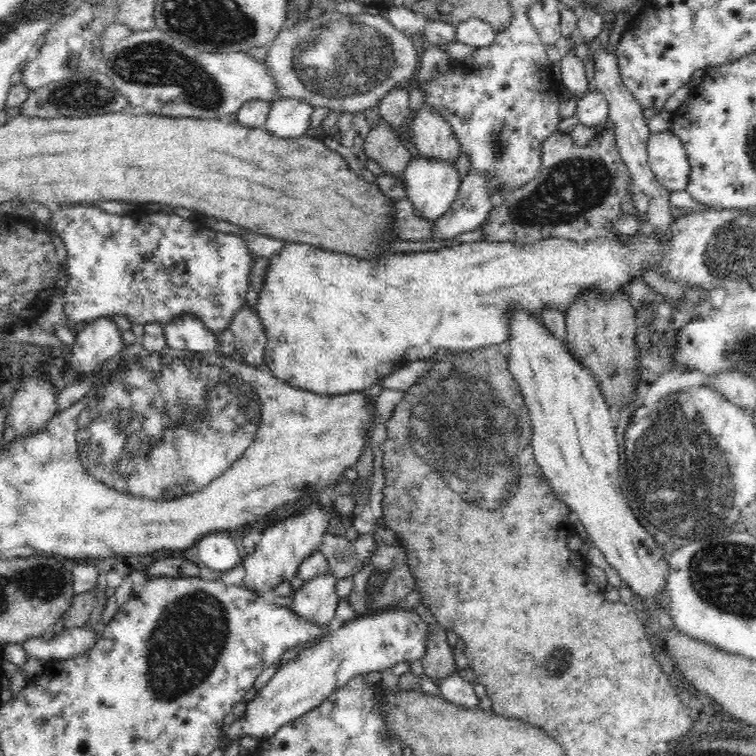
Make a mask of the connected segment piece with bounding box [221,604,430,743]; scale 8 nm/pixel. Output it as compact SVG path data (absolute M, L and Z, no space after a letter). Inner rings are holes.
M399 604L394 608L370 614L370 616L357 615L353 620L340 624L338 630L326 632L317 641L306 645L306 648L299 652L296 660L280 666L267 684L258 690L254 699L247 703L245 715L242 718L235 719L230 726L223 728L222 742L228 740L231 743L242 739L244 736L250 736L259 741L272 738L282 726L310 712L315 706L325 701L338 687L344 686L356 675L381 671L398 664L398 662L412 662L422 659L426 654L426 642L428 642L426 636L428 634L430 634L428 623L422 621L422 617L415 609L405 610Z

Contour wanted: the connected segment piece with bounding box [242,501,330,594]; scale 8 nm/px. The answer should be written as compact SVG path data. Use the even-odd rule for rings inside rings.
M315 501L304 509L302 514L290 515L286 520L264 529L256 550L242 557L245 568L243 586L255 593L264 594L274 590L274 586L278 586L284 580L290 582L296 576L298 566L316 550L320 550L329 521L329 510Z

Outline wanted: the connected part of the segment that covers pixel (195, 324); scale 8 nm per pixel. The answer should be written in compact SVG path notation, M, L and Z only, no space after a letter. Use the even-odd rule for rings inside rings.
M185 315L178 319L163 325L167 346L174 350L190 350L190 352L208 353L208 351L216 351L220 341L228 336L219 338L196 315Z

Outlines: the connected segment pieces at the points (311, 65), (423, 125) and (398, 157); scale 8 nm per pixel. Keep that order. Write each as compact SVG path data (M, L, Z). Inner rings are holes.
M320 10L290 30L283 28L269 46L264 63L270 67L281 98L297 98L337 113L354 113L379 106L394 86L412 79L420 53L418 40L396 30L382 15Z
M424 103L411 124L412 142L420 155L455 164L461 149L452 127L441 114Z
M380 120L378 125L368 132L363 147L369 156L366 169L376 176L382 173L394 176L404 183L404 170L412 159L412 154L397 137L395 128Z

